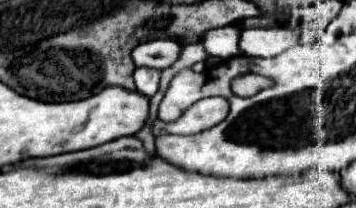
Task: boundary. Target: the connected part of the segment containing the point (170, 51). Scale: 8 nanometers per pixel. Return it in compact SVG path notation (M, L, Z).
M153 39L137 45L131 55L137 67L165 69L177 61L177 55L181 55L181 45L173 39Z

